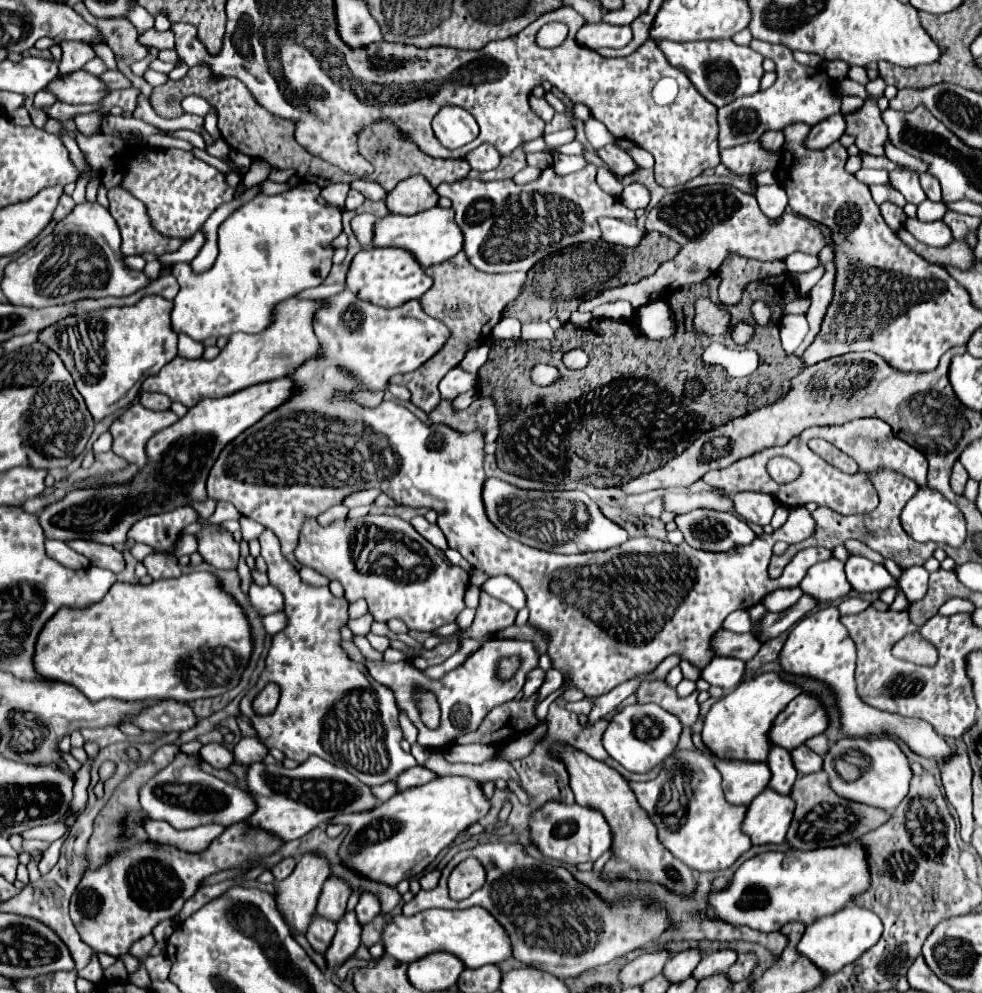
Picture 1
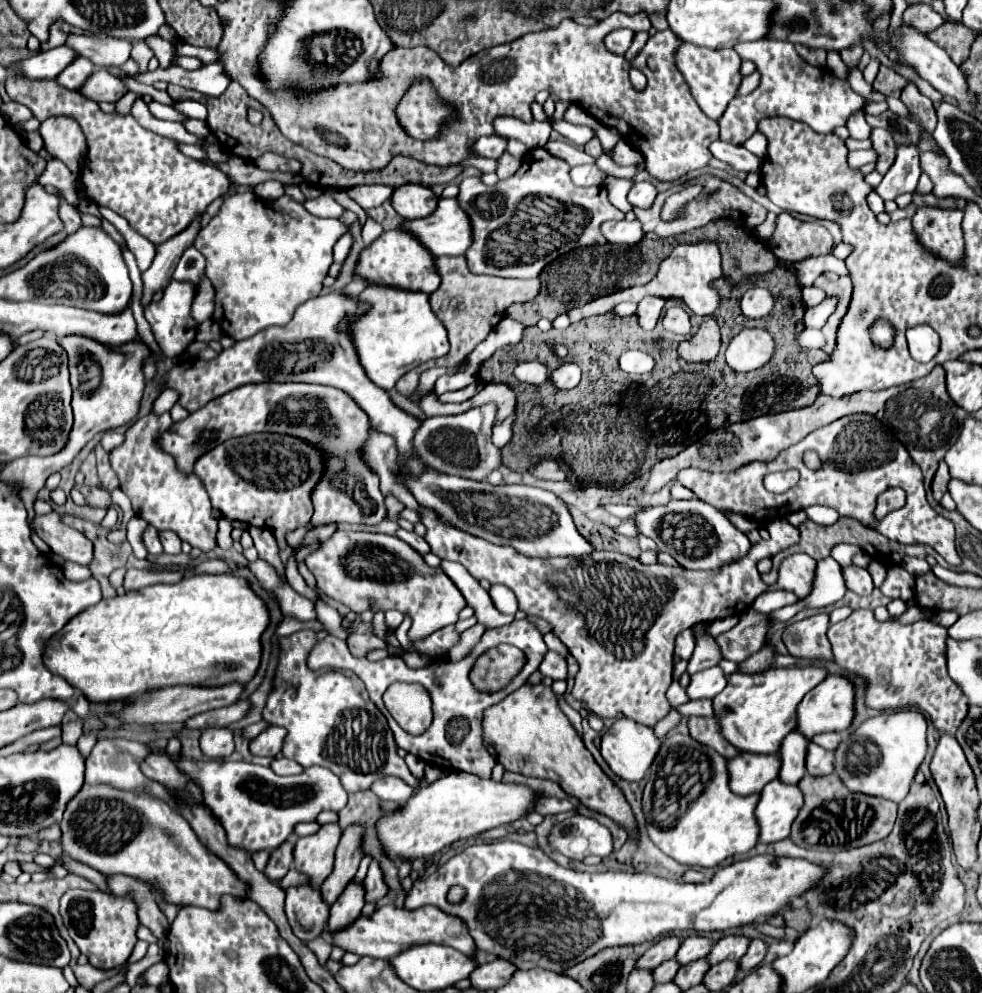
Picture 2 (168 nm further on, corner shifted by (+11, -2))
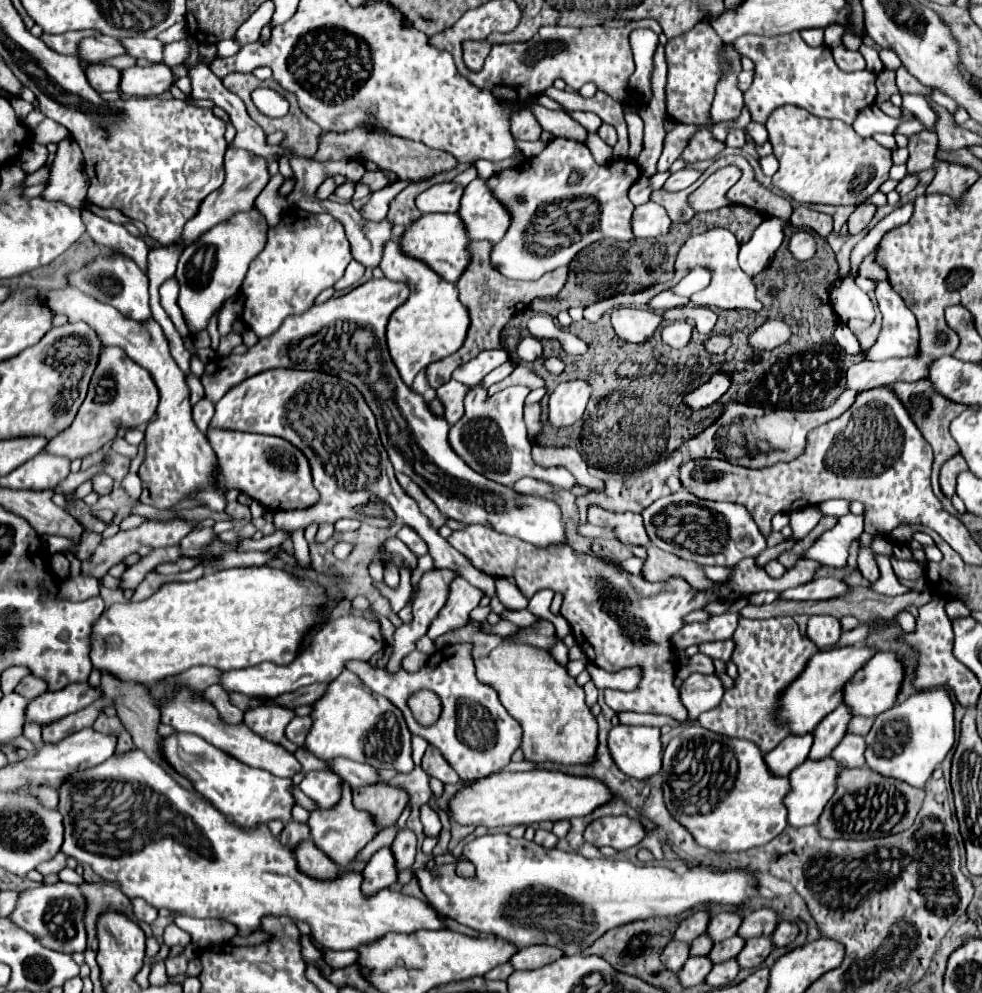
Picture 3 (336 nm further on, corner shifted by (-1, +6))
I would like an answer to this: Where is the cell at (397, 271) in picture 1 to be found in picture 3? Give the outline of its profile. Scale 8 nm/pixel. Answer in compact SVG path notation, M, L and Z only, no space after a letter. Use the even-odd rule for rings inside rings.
M424 214L404 232L400 238L400 248L406 256L426 262L428 268L440 274L446 282L456 282L468 264L468 242L470 238L466 236L458 214Z

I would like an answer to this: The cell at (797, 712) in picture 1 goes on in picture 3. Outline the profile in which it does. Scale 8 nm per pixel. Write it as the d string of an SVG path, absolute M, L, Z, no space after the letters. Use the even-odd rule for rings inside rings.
M882 652L882 654L874 654L846 684L842 690L842 704L848 706L852 710L854 716L878 716L882 712L886 712L888 708L894 706L896 694L900 690L900 682L902 682L902 664L898 662L896 654L892 652Z

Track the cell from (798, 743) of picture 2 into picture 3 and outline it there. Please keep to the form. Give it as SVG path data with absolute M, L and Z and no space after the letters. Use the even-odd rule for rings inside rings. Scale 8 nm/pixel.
M838 706L834 712L830 712L826 718L822 718L822 722L812 732L814 744L810 748L808 760L826 758L834 750L834 746L842 740L844 726L848 724L850 718L852 718L852 714L850 714L850 710L846 706Z

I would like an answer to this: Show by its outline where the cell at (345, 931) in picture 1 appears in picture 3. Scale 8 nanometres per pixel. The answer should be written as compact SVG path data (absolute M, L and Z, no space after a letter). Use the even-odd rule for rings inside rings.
M390 848L378 850L362 870L362 892L364 896L374 896L378 890L388 888L396 882L396 866L392 862Z

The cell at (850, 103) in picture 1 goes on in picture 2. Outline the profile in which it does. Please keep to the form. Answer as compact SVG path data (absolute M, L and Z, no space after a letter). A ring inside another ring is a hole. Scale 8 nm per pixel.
M858 112L852 120L848 120L848 130L850 130L850 138L856 138L856 140L866 140L866 138L870 138L870 126L866 124L866 120L864 120L864 114L862 112Z

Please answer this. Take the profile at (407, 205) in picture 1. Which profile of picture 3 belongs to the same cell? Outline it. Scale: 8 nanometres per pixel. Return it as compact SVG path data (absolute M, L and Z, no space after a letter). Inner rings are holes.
M442 182L434 184L416 198L416 206L422 214L432 214L432 212L458 212L460 208L460 196L462 196L462 186L456 182Z

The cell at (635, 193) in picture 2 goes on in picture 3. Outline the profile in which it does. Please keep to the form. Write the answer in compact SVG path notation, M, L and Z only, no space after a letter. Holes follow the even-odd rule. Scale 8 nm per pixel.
M684 168L684 170L680 170L680 172L674 172L674 174L670 174L670 178L664 182L662 190L666 190L666 192L682 190L682 188L690 186L700 174L702 174L700 170L692 170L692 168Z

